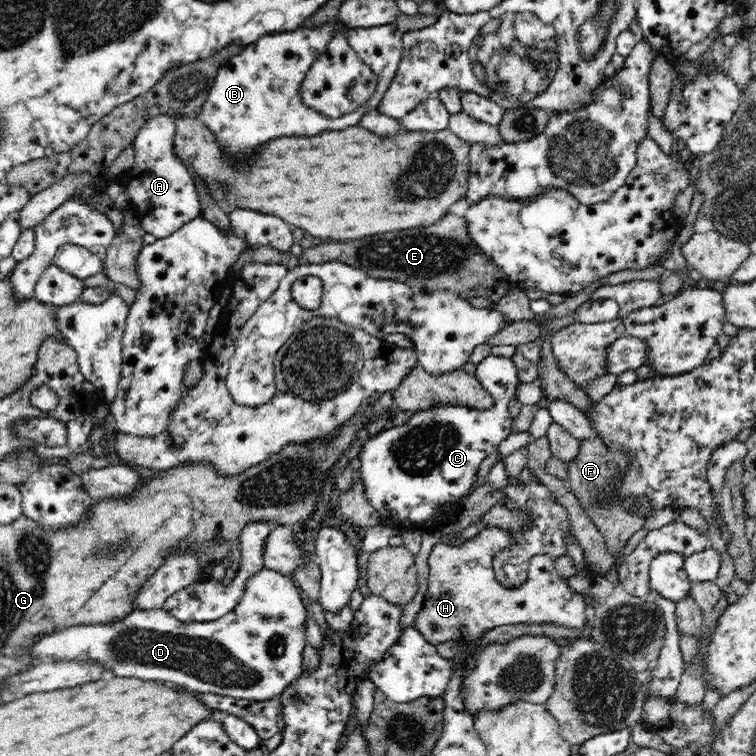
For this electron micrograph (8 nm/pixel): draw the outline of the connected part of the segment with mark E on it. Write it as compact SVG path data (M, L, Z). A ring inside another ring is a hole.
M451 213L444 214L427 227L344 242L319 242L317 246L306 249L299 258L302 265L342 262L368 274L372 279L404 282L416 294L452 292L466 300L488 298L490 302L487 308L495 308L500 299L510 294L512 288L519 287L508 279L496 261L480 251L469 235L468 221Z

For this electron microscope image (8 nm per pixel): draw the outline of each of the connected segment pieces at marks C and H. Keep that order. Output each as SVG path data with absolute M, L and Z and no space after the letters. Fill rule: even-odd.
M486 354L483 360L476 364L476 370L473 375L478 379L478 381L480 381L480 385L485 389L485 391L492 396L492 399L494 399L492 409L470 408L469 406L454 404L436 404L434 406L430 406L430 408L424 408L424 410L414 412L414 414L402 425L384 428L378 432L378 434L368 438L368 440L363 444L358 454L361 462L358 476L362 479L362 483L364 483L364 495L366 495L368 503L370 503L370 505L378 511L378 514L380 515L379 519L383 525L391 527L400 522L404 522L404 520L410 520L412 524L415 524L416 522L425 522L426 520L433 522L435 519L440 518L438 509L436 509L440 504L448 502L448 500L455 500L456 498L460 498L460 496L463 502L464 498L472 492L472 488L478 481L478 478L476 478L478 466L482 464L484 458L488 458L490 454L496 453L498 447L502 444L502 441L511 433L511 426L514 418L512 418L509 413L509 406L511 404L511 400L516 397L516 390L521 384L518 380L518 369L516 369L516 365L514 365L511 358L509 359Z
M487 526L476 538L460 546L437 544L429 554L429 581L422 610L415 616L415 627L430 644L454 640L461 645L477 648L474 640L496 626L511 624L554 624L566 628L588 627L588 602L576 592L567 579L554 569L551 557L532 557L527 570L527 581L516 587L500 584L492 560L498 550L510 544L510 533Z

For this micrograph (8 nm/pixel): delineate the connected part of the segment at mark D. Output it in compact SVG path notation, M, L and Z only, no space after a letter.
M260 568L256 574L248 576L246 580L246 588L244 588L244 594L240 598L240 602L224 616L212 620L210 622L184 622L178 620L175 616L172 616L169 612L162 609L152 610L135 610L130 612L124 617L124 620L114 620L114 622L108 622L108 624L80 624L80 626L72 626L72 628L64 628L60 632L54 632L54 634L48 634L44 638L40 638L38 642L34 642L30 646L30 654L36 658L36 660L42 660L42 662L50 663L62 663L64 661L74 660L86 660L86 658L92 658L96 662L100 662L104 666L104 670L110 670L114 672L116 676L124 676L124 678L140 678L140 680L160 680L160 682L174 682L174 684L180 684L180 686L186 686L190 688L194 693L210 693L217 694L233 699L246 699L256 702L262 702L265 700L272 700L277 698L279 694L288 687L302 672L303 668L303 650L304 646L308 643L304 636L304 622L306 622L306 616L308 615L308 602L306 601L304 594L294 584L291 576L280 574L269 568Z

